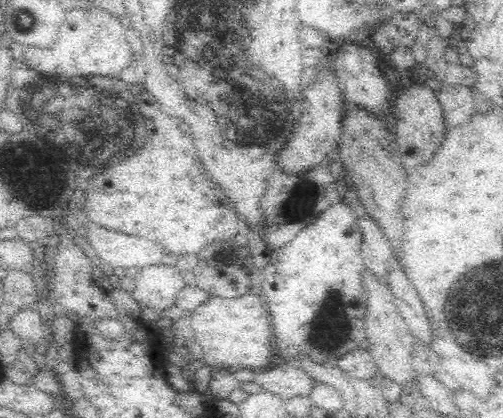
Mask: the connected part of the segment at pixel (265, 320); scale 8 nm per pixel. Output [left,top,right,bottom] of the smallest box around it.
[193,294,276,370]

